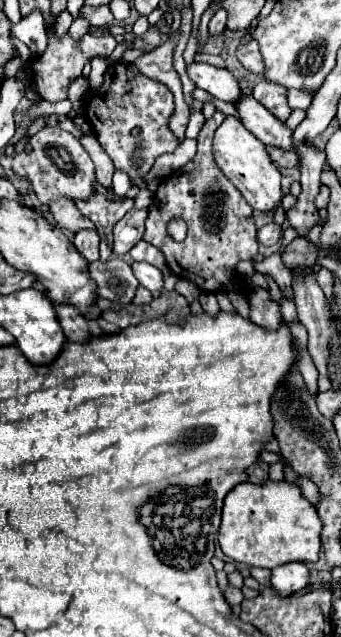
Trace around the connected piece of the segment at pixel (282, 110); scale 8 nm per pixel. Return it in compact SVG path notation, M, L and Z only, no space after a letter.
M263 80L253 88L253 98L257 98L281 122L285 122L291 114L291 108L287 106L287 90L269 80Z

